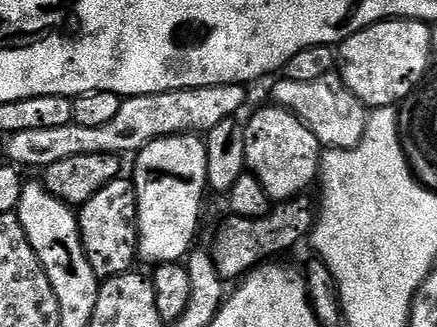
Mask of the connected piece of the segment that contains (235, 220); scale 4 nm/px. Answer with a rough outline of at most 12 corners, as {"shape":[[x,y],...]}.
{"shape":[[288,202],[263,218],[233,215],[210,245],[220,279],[307,241],[314,208]]}

